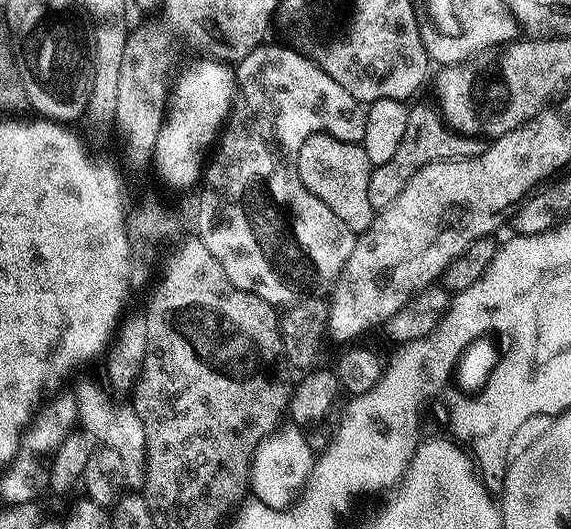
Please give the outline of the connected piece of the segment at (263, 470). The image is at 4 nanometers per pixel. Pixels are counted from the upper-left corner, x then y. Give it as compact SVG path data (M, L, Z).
M280 425L260 441L253 453L249 491L265 505L282 511L299 498L299 492L307 484L307 478L315 464L317 455L311 450L311 440L294 425Z

